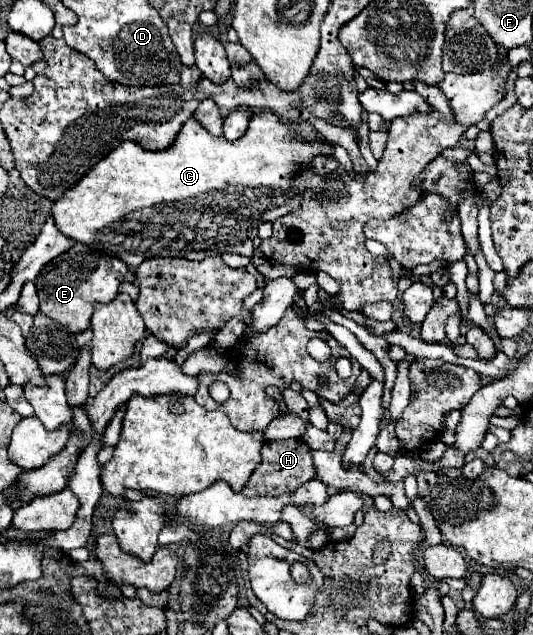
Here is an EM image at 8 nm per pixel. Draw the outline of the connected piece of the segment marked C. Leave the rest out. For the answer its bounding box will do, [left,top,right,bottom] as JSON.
[52,112,334,268]

